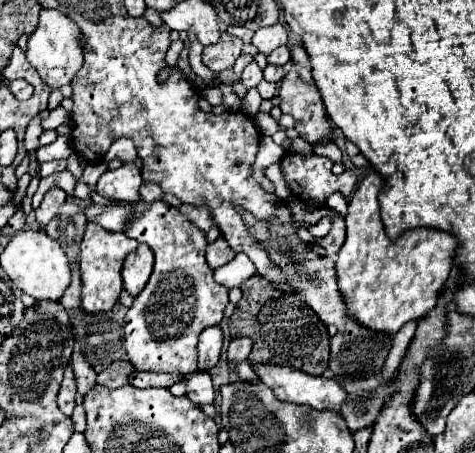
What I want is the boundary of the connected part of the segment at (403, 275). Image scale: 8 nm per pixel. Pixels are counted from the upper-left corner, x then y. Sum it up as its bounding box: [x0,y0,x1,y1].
[336,165,458,333]

